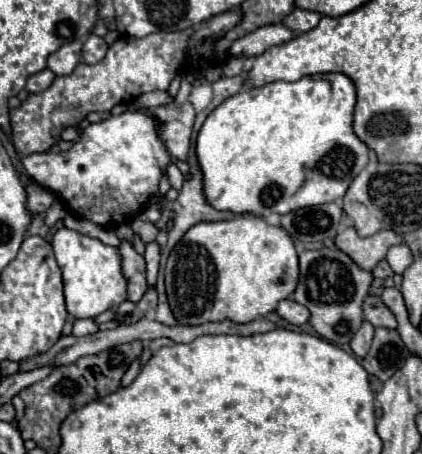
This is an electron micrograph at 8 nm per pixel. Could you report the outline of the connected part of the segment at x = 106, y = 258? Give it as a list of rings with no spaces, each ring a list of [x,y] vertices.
[[[60,228],[52,238],[56,262],[60,266],[68,314],[74,318],[94,318],[106,310],[114,310],[126,300],[126,278],[122,276],[122,260],[118,248],[104,246],[74,230]]]

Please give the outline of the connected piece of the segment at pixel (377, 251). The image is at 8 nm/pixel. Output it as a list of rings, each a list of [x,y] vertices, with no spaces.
[[[346,228],[334,242],[344,254],[354,258],[358,266],[362,266],[364,270],[372,270],[380,260],[384,260],[390,246],[402,244],[402,236],[394,230],[380,230],[370,238],[362,238],[354,228]]]

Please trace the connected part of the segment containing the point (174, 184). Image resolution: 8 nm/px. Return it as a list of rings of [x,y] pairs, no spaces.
[[[170,162],[168,164],[166,168],[166,174],[168,176],[171,187],[180,191],[184,182],[184,176],[175,165],[175,163]]]

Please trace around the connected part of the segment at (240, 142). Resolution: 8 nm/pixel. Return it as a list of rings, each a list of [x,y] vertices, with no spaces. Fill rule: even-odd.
[[[318,74],[318,76],[304,76],[298,82],[272,82],[260,88],[252,88],[252,90],[244,90],[228,100],[224,100],[202,124],[198,138],[196,138],[196,156],[198,156],[198,164],[202,170],[202,182],[204,182],[204,196],[206,202],[216,208],[216,210],[228,210],[228,212],[236,212],[236,214],[246,214],[252,212],[256,216],[268,216],[272,212],[276,214],[288,214],[292,210],[298,208],[306,208],[306,206],[318,206],[318,204],[326,204],[326,202],[338,202],[350,182],[358,176],[358,172],[362,170],[362,166],[366,166],[368,162],[368,146],[364,142],[358,140],[358,136],[352,132],[352,112],[354,112],[354,104],[356,104],[356,88],[352,84],[352,80],[344,74]]]

